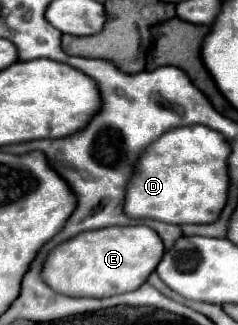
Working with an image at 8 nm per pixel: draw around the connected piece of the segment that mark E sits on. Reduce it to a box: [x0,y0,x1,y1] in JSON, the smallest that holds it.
[42,226,164,298]

